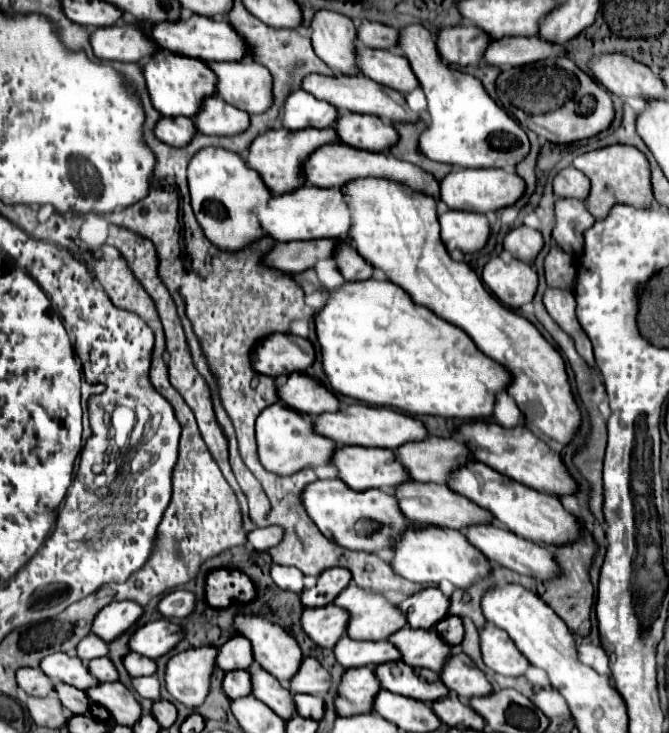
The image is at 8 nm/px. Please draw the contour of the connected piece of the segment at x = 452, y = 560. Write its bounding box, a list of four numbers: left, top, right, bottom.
[389,525,489,589]

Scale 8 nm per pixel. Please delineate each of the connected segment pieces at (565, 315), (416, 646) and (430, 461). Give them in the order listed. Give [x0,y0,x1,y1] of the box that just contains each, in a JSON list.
[[543,287,595,367],[387,625,451,673],[397,437,471,483]]

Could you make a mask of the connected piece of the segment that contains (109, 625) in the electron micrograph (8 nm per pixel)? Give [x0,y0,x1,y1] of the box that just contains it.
[91,601,143,643]

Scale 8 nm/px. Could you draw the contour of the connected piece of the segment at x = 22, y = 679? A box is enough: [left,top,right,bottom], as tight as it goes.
[17,667,53,697]

